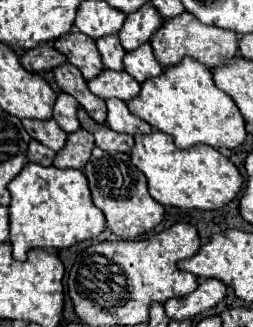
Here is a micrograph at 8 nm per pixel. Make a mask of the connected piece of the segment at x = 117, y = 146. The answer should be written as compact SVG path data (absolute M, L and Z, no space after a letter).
M84 108L78 110L78 120L80 120L80 126L88 132L94 134L96 138L96 146L100 146L102 150L108 150L108 152L130 152L132 146L134 146L134 138L128 136L128 134L118 134L114 130L108 130L108 126L104 124L96 124Z

